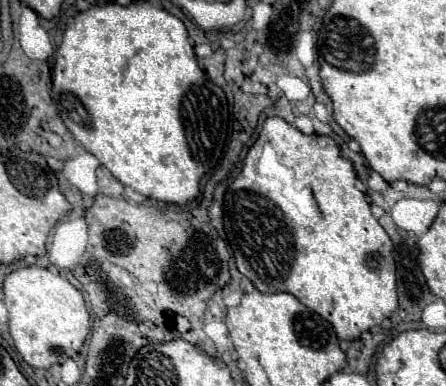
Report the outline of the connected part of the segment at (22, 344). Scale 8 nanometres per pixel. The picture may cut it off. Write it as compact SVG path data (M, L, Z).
M28 266L4 278L4 304L10 314L10 336L24 362L32 368L50 368L72 358L88 336L88 310L82 292L48 268Z

